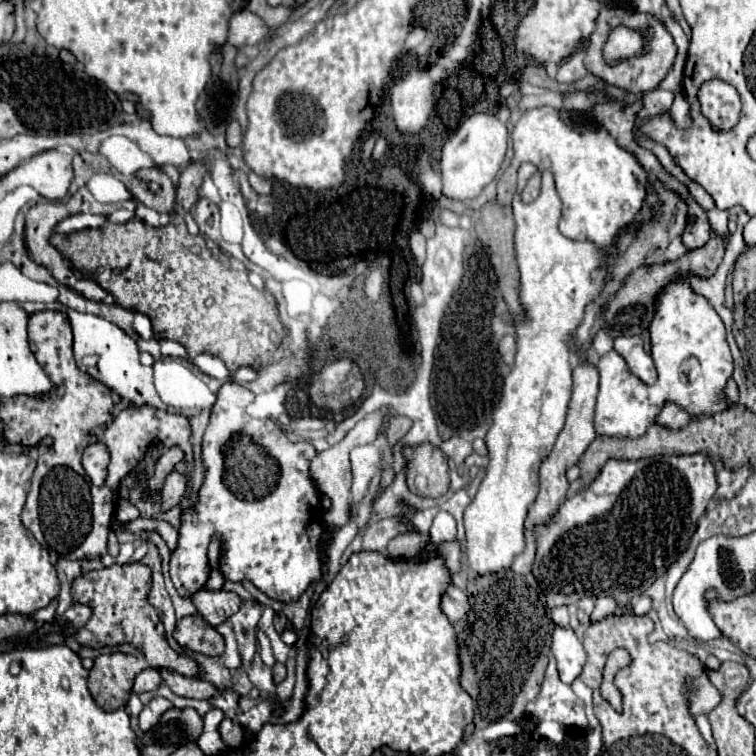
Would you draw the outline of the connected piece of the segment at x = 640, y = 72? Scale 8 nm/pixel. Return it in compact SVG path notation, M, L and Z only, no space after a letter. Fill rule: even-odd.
M604 5L600 15L598 15L598 25L594 29L594 33L588 39L588 47L586 47L586 69L592 71L594 75L602 77L608 85L614 87L622 87L628 93L640 93L640 91L650 91L654 89L674 67L674 59L676 59L676 43L672 39L672 35L666 31L666 25L650 15L650 13L640 13L628 7L614 7L614 5ZM618 25L626 25L628 29L634 29L638 33L644 35L644 51L636 57L630 59L622 59L616 65L606 65L606 59L602 57L602 49L606 45L606 37L610 35L610 29L616 29Z

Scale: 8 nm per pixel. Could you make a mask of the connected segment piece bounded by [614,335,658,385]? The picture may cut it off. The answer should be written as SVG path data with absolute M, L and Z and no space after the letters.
M638 335L614 339L614 351L624 357L632 375L636 375L646 385L654 385L658 375L656 375L652 357L644 351L644 343Z

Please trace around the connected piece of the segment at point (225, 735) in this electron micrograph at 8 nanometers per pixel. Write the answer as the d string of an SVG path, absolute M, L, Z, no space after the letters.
M226 717L226 719L220 723L218 731L220 731L222 741L224 741L228 747L234 747L234 745L240 745L240 743L242 743L242 729L240 729L238 725L234 727L232 719Z

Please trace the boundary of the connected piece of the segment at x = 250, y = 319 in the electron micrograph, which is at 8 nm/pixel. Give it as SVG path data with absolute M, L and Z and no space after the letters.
M174 211L174 219L172 223L168 223L166 227L160 227L160 229L154 229L150 225L146 225L144 221L140 221L138 217L136 219L130 219L128 223L106 223L102 225L100 229L82 229L82 231L74 231L74 233L54 233L50 243L74 265L74 269L78 269L84 277L88 277L88 271L90 271L90 277L102 287L106 289L108 293L114 295L116 303L122 305L124 309L128 311L136 311L136 313L142 313L146 315L150 321L152 321L152 327L154 327L154 337L156 339L172 339L172 341L178 341L186 347L188 351L188 357L194 359L196 355L200 353L206 353L206 355L214 355L218 359L222 359L228 367L228 371L232 373L234 369L238 367L252 367L256 371L260 371L260 367L272 363L272 357L280 345L280 319L278 319L278 311L276 307L272 307L266 299L264 299L264 293L258 291L256 287L250 285L248 281L248 271L234 271L230 267L230 261L226 259L226 253L220 251L218 247L214 249L208 249L206 247L206 239L202 235L190 235L188 229L186 229L186 223L184 223L184 213L186 211Z

